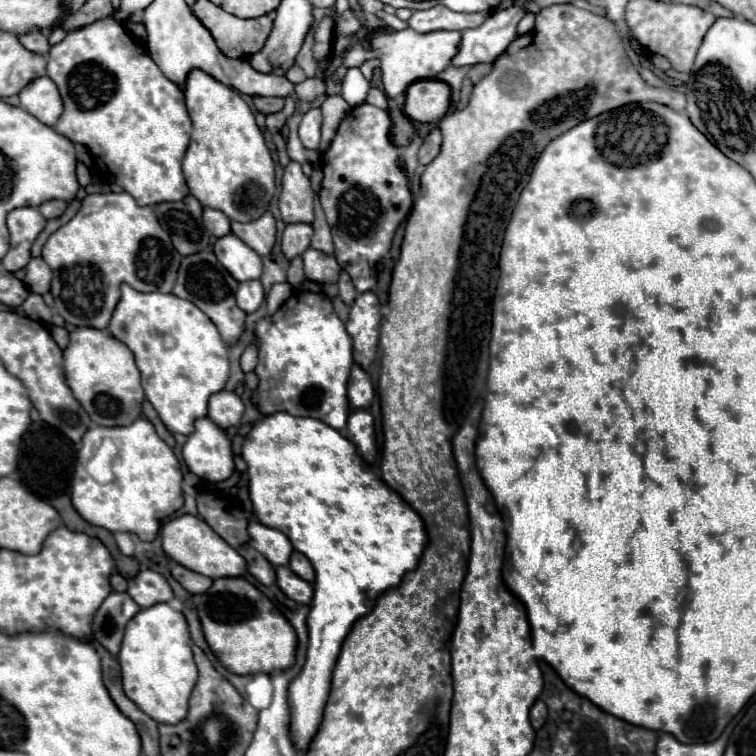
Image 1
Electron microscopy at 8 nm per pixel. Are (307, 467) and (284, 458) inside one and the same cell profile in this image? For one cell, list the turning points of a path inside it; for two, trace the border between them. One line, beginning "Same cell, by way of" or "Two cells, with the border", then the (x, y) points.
Same cell, by way of (295, 456)

